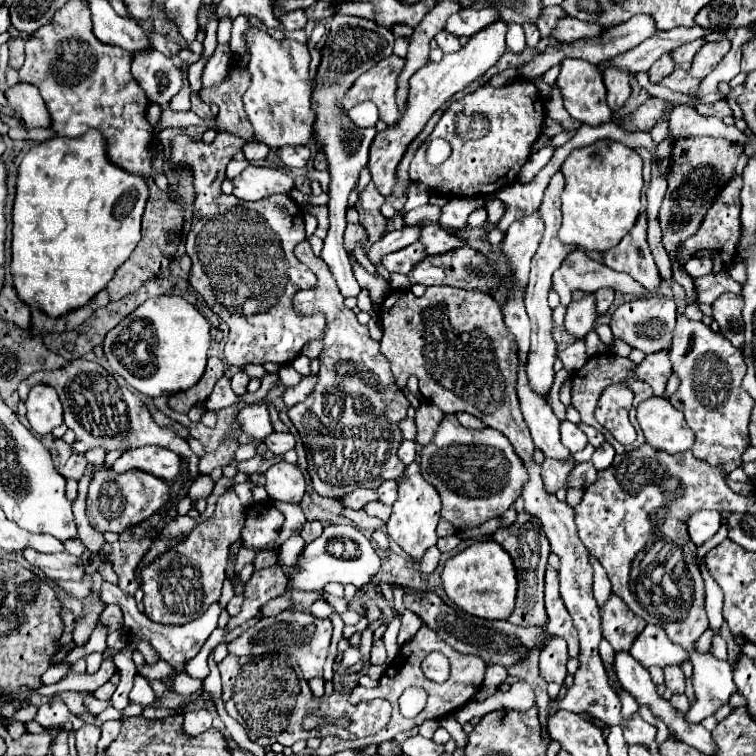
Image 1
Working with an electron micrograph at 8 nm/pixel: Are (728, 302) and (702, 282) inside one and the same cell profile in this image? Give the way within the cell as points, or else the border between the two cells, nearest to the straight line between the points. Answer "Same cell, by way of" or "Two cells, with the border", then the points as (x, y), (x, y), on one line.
Two cells, with the border (711, 305), (713, 305), (713, 303), (721, 295), (723, 295), (723, 293), (726, 292), (733, 292), (742, 295)

